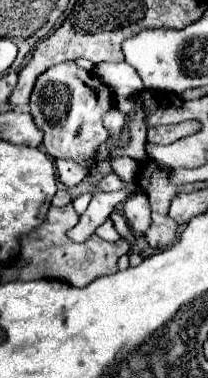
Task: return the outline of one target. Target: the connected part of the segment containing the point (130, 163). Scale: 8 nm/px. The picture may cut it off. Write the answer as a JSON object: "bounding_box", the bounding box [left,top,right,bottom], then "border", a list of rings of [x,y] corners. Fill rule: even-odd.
{"bounding_box":[109,158,137,182],"border":[[[109,158],[113,172],[123,180],[123,182],[135,182],[137,176],[137,162],[133,158]]]}

